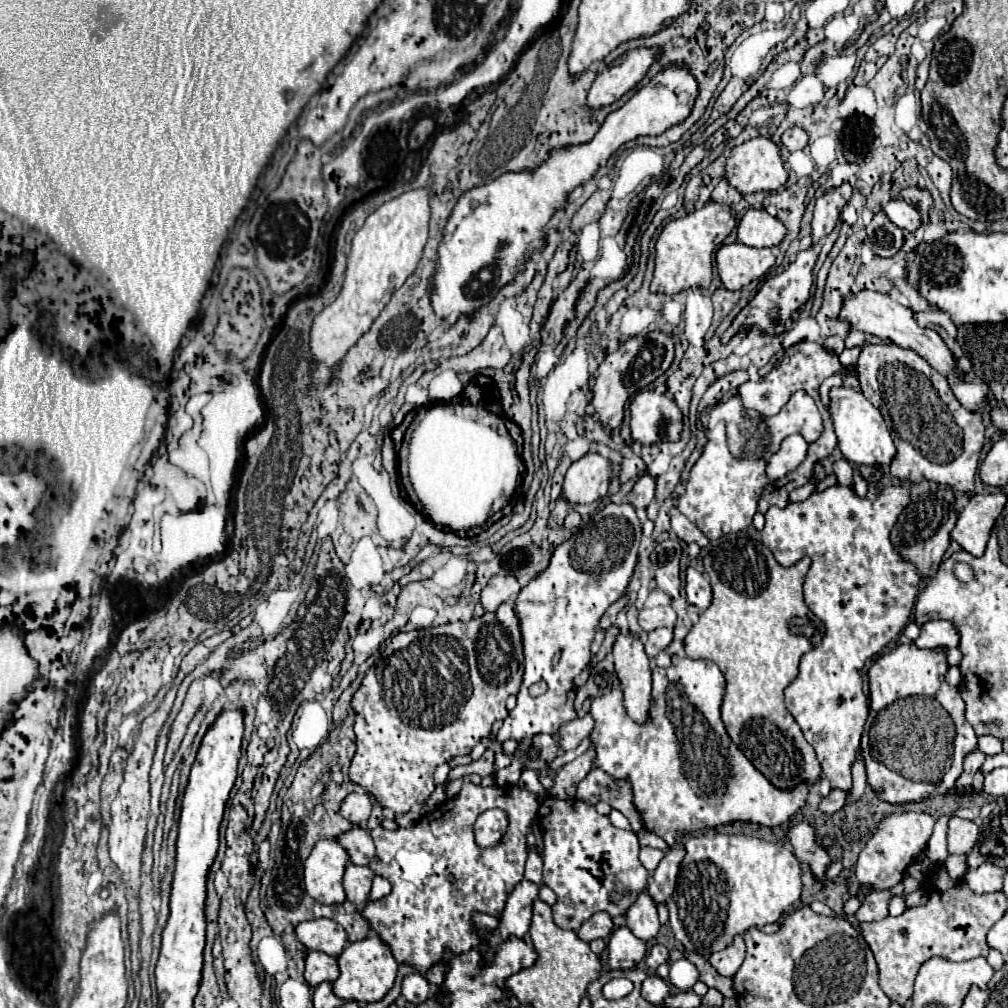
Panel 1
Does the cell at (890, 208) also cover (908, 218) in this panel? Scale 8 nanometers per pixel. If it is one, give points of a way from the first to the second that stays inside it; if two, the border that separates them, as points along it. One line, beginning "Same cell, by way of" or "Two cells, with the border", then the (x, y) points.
Same cell, by way of (899, 217)

